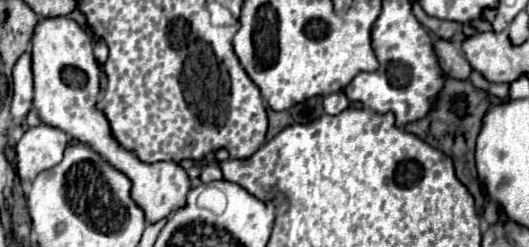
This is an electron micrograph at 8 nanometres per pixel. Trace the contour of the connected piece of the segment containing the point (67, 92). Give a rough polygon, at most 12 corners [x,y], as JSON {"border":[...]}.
{"border":[[70,17],[32,37],[42,123],[94,149],[130,181],[146,223],[192,189],[176,161],[144,163],[106,115],[92,39]]}

